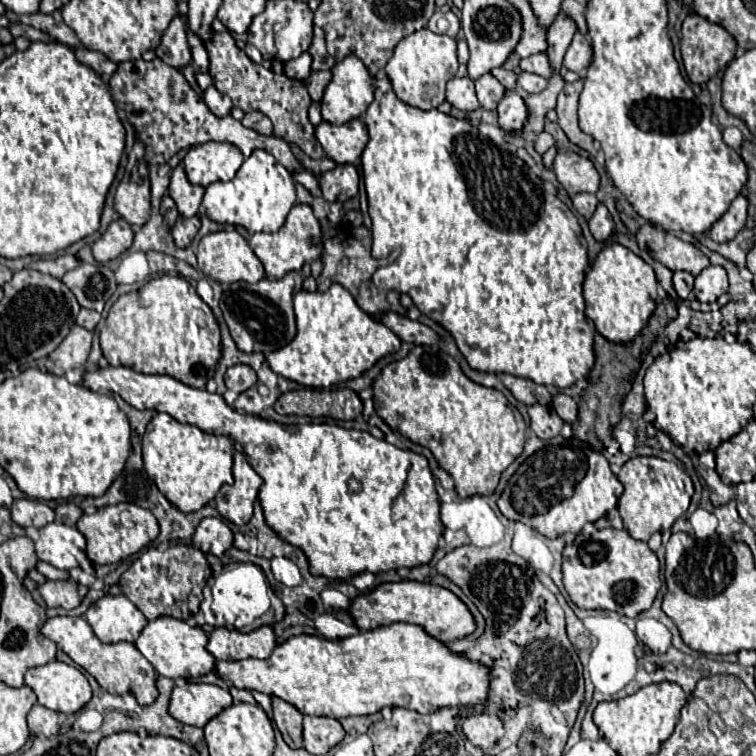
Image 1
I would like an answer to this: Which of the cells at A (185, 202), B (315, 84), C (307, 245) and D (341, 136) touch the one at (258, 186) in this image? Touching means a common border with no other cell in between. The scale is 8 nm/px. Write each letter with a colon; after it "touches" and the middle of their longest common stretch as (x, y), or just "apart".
A: touches (201, 200)
B: apart
C: touches (280, 227)
D: apart

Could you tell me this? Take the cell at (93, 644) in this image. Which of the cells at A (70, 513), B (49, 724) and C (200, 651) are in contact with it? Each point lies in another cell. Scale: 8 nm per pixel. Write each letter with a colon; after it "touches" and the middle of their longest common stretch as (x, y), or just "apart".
A: apart
B: apart
C: touches (146, 658)

